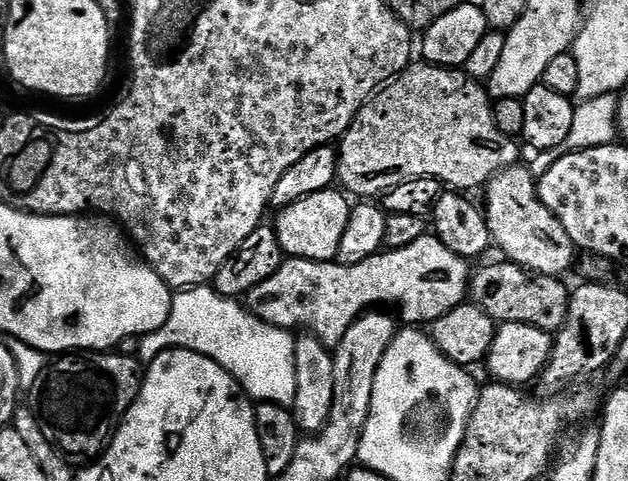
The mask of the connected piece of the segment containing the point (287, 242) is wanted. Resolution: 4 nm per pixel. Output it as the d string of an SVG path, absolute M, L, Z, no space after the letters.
M331 188L312 192L308 196L298 198L296 204L281 207L277 211L278 222L273 223L273 228L278 234L283 255L313 262L335 261L340 252L344 228L348 228L351 205L351 199L341 189Z

